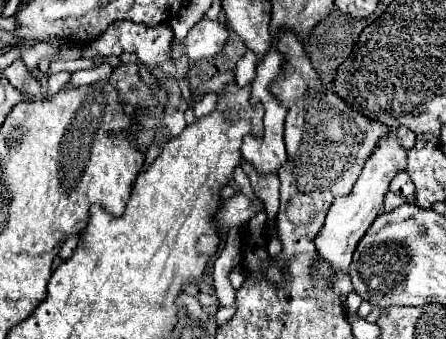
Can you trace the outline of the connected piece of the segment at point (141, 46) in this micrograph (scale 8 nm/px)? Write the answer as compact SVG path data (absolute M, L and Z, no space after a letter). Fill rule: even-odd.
M131 21L113 23L107 31L83 49L83 57L103 57L103 55L123 55L135 53L143 65L155 67L161 61L171 59L171 39L173 31L169 25L161 23L155 27L137 25Z

